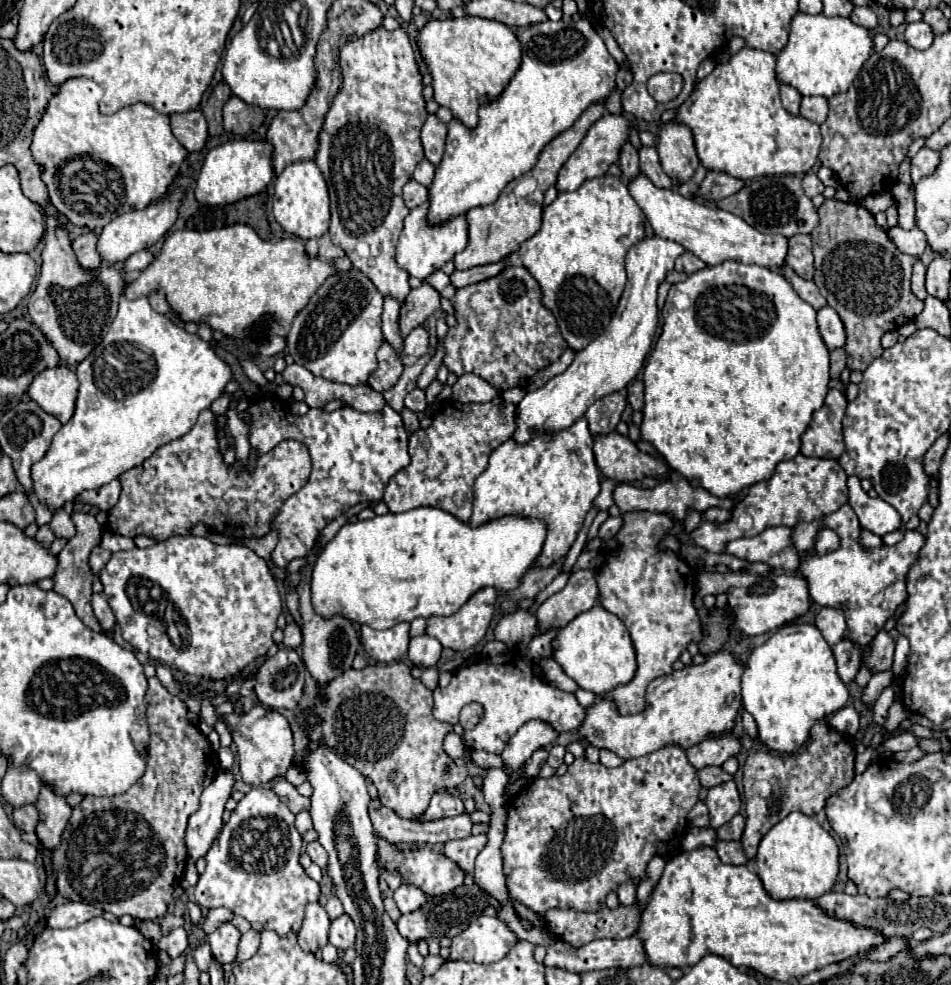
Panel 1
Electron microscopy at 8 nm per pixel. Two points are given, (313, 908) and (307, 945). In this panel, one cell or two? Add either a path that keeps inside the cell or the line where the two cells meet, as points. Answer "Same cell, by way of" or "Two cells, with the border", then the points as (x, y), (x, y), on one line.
Same cell, by way of (309, 927)

